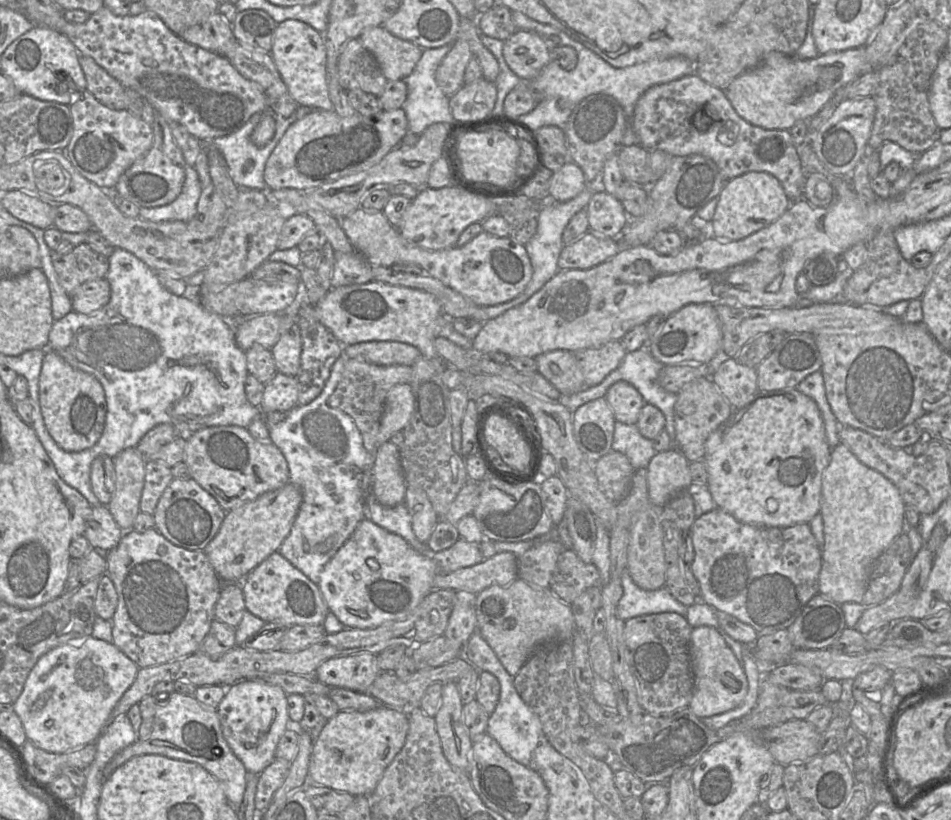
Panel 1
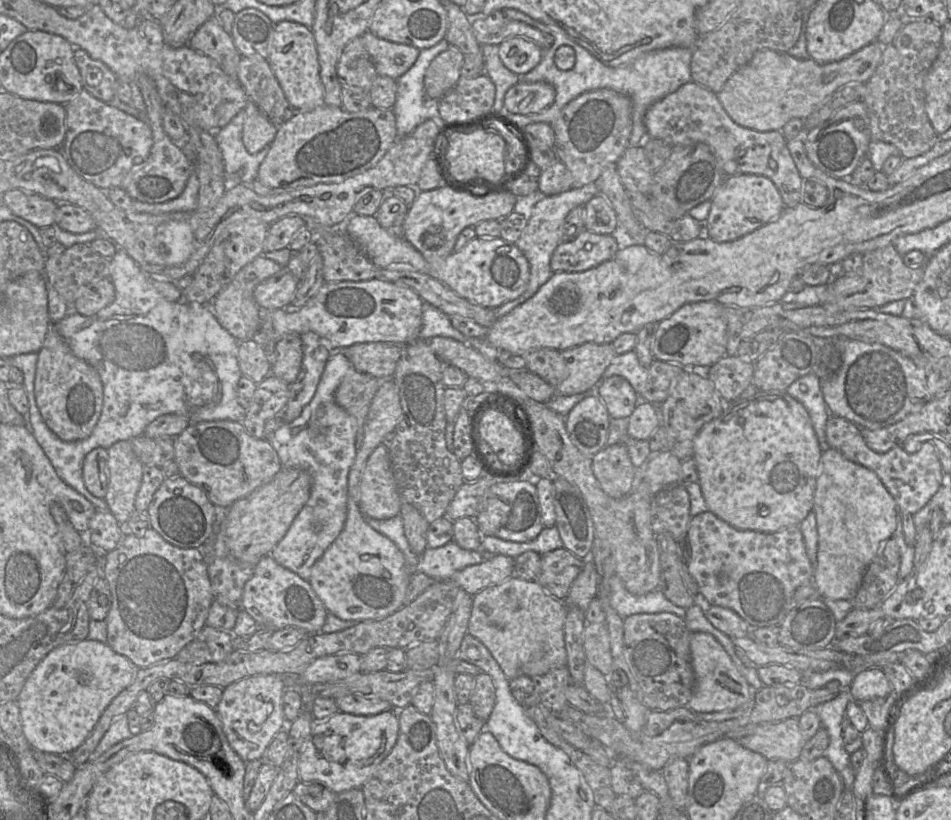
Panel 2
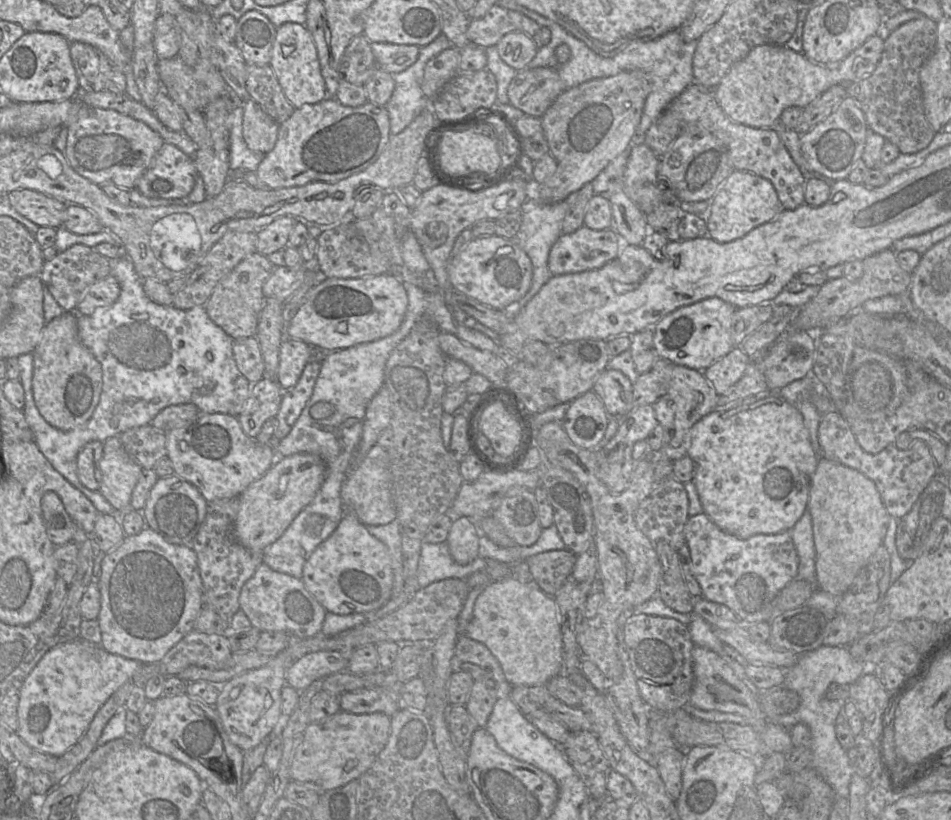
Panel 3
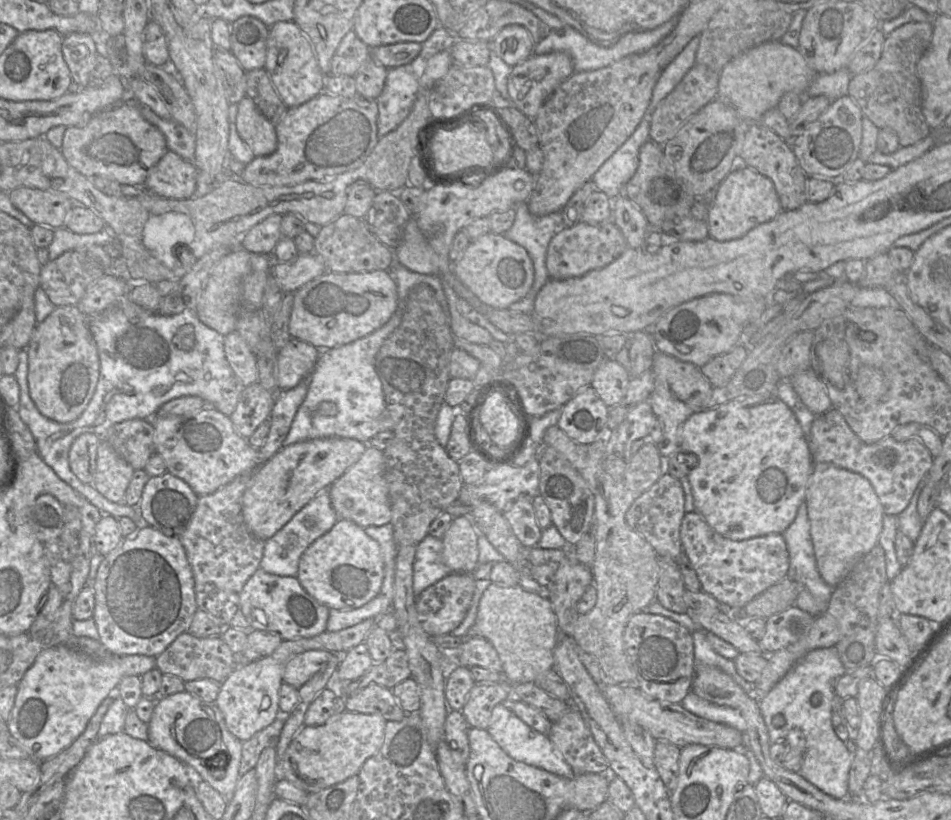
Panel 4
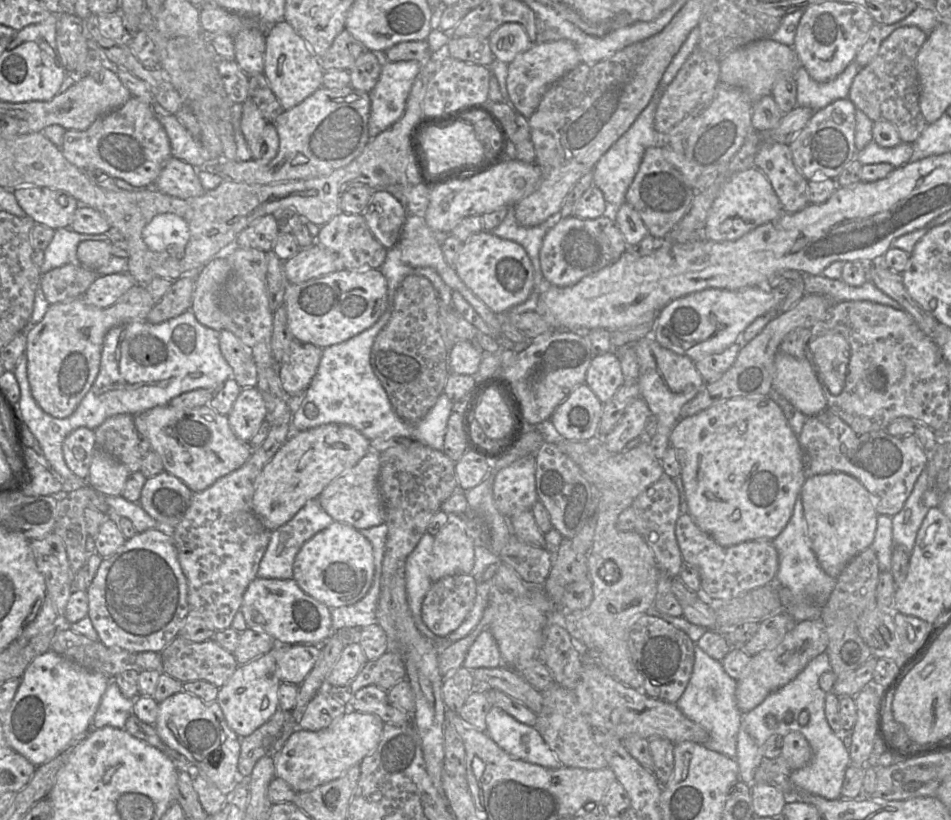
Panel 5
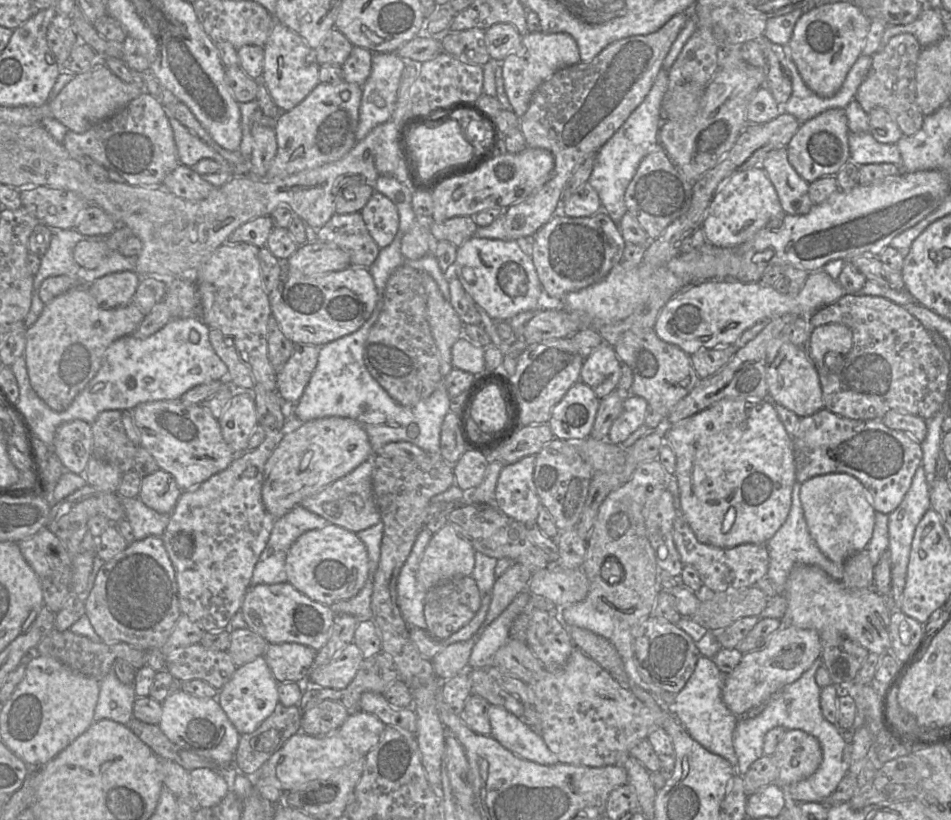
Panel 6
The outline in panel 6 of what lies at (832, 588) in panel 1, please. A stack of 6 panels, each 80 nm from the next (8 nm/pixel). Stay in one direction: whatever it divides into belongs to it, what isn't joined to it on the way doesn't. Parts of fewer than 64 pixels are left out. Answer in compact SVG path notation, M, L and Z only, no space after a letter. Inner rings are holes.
M842 472L814 476L801 483L800 502L808 531L829 560L844 564L849 556L867 546L876 510L868 491L854 476Z

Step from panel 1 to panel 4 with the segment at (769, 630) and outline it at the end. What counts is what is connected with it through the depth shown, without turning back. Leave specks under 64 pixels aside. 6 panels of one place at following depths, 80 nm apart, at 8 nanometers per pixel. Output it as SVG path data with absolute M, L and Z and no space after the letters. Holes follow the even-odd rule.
M697 512L685 513L680 526L682 551L701 584L701 591L722 605L741 608L770 586L787 578L789 554L782 534L734 541L714 531Z

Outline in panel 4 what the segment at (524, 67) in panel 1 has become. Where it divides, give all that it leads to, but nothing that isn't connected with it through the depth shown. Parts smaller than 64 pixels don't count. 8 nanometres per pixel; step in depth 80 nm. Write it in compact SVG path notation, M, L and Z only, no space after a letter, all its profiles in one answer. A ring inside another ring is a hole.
M519 24L504 27L490 43L491 50L511 67L529 58L535 46L529 32Z

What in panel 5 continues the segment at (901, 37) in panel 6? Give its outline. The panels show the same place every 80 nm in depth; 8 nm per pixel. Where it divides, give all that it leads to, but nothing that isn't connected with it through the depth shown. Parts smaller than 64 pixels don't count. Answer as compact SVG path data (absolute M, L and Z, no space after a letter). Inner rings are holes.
M901 27L895 30L888 38L883 40L880 49L874 59L861 68L855 76L849 91L848 98L856 109L861 110L872 122L888 121L892 123L905 144L912 144L928 125L919 106L920 84L916 69L916 58L926 42L928 35L918 27Z

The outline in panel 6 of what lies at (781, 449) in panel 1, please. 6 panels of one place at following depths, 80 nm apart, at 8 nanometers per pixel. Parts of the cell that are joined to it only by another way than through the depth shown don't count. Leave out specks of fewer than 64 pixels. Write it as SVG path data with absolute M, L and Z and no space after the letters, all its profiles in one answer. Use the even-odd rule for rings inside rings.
M725 398L695 415L671 426L662 428L664 441L676 456L674 476L677 479L681 514L689 524L697 540L718 548L733 548L742 544L766 544L785 522L791 507L791 494L796 482L792 436L785 430L779 416L766 399Z

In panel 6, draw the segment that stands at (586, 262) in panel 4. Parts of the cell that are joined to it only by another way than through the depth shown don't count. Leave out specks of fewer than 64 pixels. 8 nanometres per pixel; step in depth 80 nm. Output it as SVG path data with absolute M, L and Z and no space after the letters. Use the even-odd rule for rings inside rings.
M604 210L588 217L569 217L558 212L534 234L531 259L543 290L551 298L563 298L569 292L578 291L605 278L621 262L626 245L619 225Z

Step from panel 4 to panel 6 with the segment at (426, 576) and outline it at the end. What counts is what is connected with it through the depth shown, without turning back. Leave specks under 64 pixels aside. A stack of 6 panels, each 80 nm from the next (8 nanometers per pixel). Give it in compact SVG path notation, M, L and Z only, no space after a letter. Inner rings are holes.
M423 527L419 532L411 552L404 562L397 578L397 606L404 621L410 625L427 630L423 607L425 591L416 580L419 563L433 534Z

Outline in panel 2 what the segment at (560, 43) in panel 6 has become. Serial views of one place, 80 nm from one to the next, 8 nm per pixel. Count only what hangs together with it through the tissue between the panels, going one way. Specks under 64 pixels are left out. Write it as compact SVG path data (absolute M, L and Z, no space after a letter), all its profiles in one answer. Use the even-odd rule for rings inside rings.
M519 82L504 97L504 109L512 114L538 113L555 100L555 88L546 82Z

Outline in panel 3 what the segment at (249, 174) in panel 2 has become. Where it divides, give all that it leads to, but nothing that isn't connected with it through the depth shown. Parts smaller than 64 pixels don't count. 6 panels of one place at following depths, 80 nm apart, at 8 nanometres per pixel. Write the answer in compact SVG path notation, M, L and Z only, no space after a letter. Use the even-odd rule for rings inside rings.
M235 104L227 116L229 131L229 169L255 172L266 154L254 152L246 145L242 134L243 106Z

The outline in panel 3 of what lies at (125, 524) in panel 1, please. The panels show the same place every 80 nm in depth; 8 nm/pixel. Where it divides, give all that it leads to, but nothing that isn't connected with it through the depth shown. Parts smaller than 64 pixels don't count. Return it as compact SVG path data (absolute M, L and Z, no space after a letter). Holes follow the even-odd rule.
M113 437L103 442L100 470L102 480L98 491L117 512L124 513L130 508L132 492L143 468L126 452L119 437Z

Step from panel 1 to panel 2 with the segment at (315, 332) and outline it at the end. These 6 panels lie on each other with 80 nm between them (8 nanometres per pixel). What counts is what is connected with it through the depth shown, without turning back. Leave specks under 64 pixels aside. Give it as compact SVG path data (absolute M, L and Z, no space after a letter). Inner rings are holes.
M317 333L301 334L303 359L296 380L289 385L289 399L280 416L283 423L296 419L303 408L312 400L325 365L332 354L327 341Z

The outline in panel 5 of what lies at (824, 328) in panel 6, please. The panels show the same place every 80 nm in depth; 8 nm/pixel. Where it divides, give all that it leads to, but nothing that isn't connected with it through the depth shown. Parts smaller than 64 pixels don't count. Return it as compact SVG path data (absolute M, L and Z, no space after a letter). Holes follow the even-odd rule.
M827 333L815 338L809 346L818 366L819 382L824 381L832 394L840 394L850 359L848 341L839 333Z

